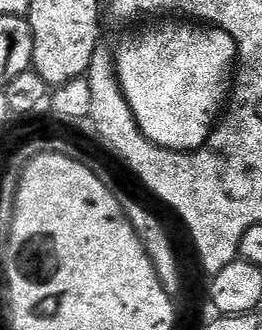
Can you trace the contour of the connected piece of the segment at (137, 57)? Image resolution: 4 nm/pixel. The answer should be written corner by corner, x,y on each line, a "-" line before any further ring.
183,22
187,24
163,24
160,28
143,28
132,36
127,36
119,44
119,49
114,49
115,77
119,79
121,90
129,102
129,110
133,110
133,118
137,118
137,126
145,134
145,138
152,140
158,148
167,148
171,152
194,152
196,148
202,148
207,143
212,132
215,131
221,117
225,112
225,105
229,100
229,93
233,88
233,77
237,72
237,53
235,43
225,30
214,26
204,26
202,23

